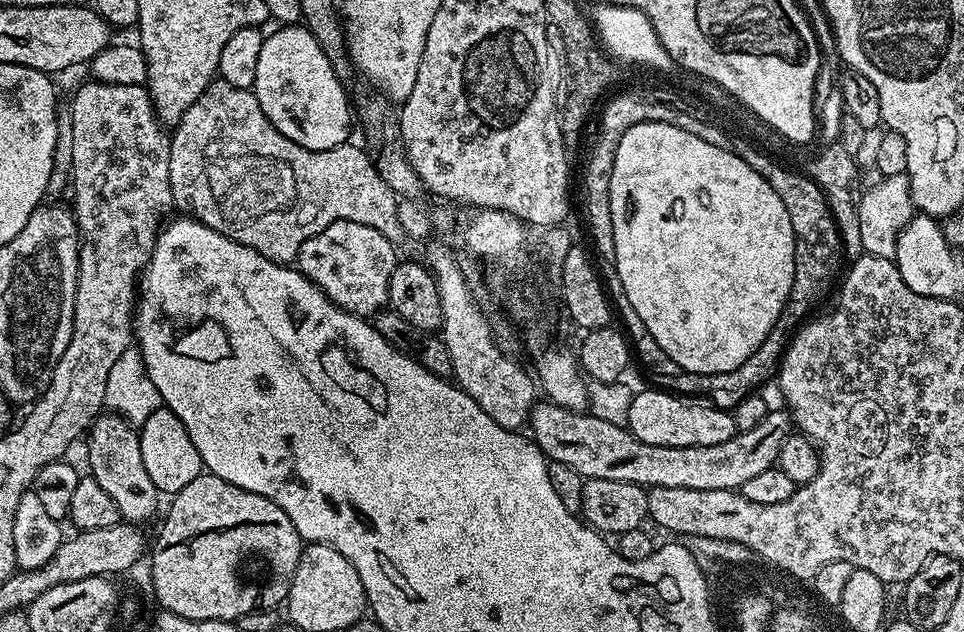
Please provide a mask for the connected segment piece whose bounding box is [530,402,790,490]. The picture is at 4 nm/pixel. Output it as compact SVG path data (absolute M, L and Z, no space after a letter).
M540 402L533 407L530 413L530 429L531 435L534 437L536 444L544 455L551 462L562 462L566 466L570 466L570 470L578 470L578 474L589 480L597 480L598 478L610 478L614 482L630 482L631 484L639 484L641 488L647 490L650 488L685 488L686 490L738 490L749 478L754 478L757 474L762 474L762 470L770 470L777 463L780 448L790 433L790 416L787 411L776 410L769 411L767 418L758 426L754 426L754 430L746 430L745 432L737 432L736 435L730 437L726 442L718 442L714 446L650 446L650 442L642 442L634 433L628 431L624 424L615 424L614 422L603 421L589 414L587 411L575 412L569 408L563 408L551 402Z

